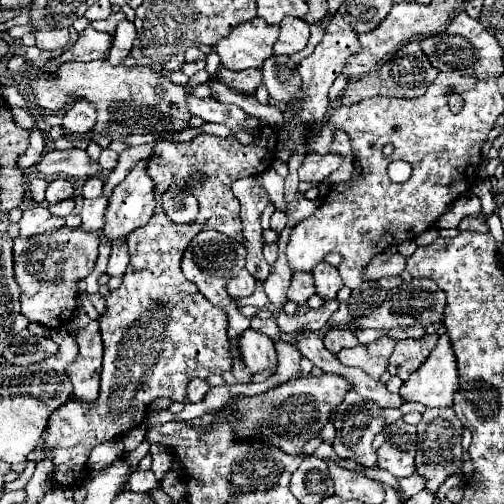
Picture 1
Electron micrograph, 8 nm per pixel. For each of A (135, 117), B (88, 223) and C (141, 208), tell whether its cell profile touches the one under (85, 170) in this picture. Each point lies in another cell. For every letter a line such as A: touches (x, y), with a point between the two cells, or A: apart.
A: apart
B: apart
C: apart

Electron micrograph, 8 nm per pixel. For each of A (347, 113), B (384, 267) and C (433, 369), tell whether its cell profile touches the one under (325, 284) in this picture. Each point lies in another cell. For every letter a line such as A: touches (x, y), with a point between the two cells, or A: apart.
A: touches (340, 276)
B: apart
C: apart

